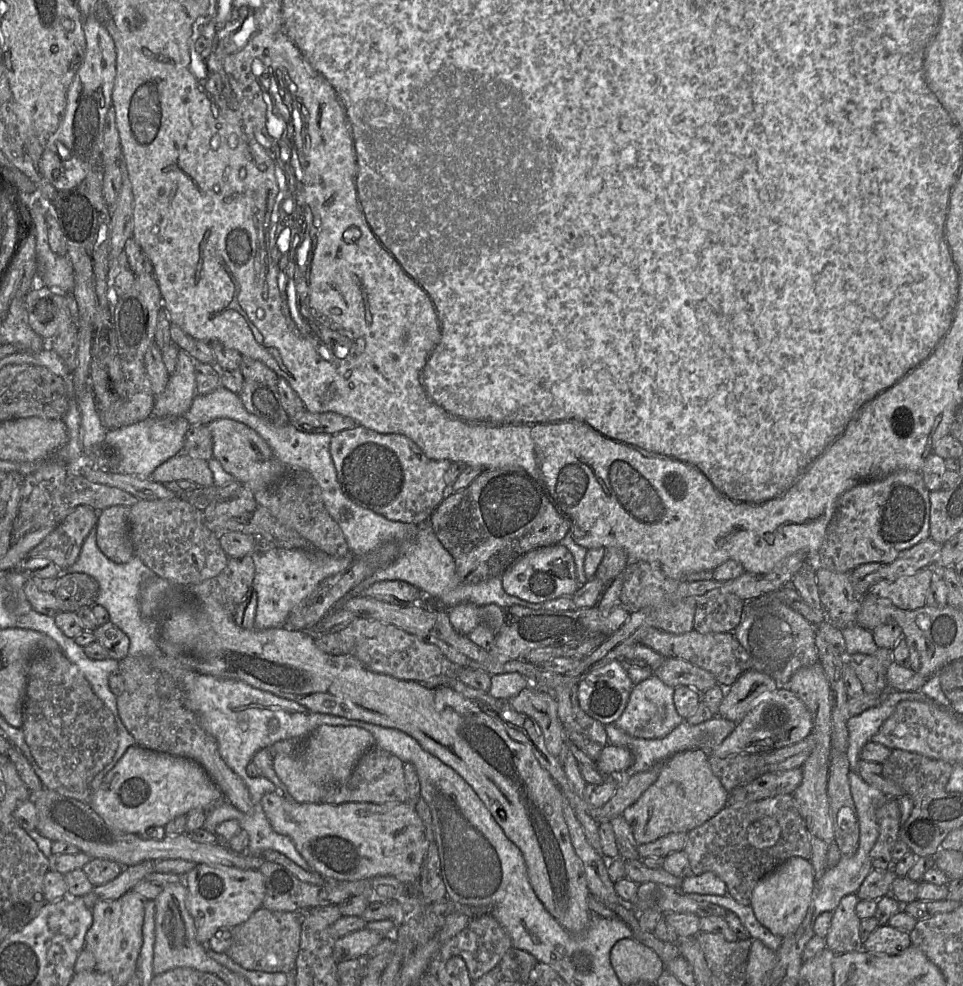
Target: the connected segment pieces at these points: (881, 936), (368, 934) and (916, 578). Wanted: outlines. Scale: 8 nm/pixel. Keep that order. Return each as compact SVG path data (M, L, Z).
M884 925L873 931L862 943L862 951L896 956L910 945L911 940L908 933Z
M365 927L338 938L334 944L333 957L338 964L347 960L365 958L368 951L383 939L380 933Z
M926 567L895 581L882 580L874 584L868 593L877 598L889 599L894 606L902 610L916 610L925 606L926 596L936 573L939 573L939 570Z

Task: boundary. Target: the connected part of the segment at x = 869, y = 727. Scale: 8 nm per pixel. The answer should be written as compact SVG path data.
M890 690L880 705L869 708L847 720L847 758L850 771L860 761L860 752L863 746L870 742L870 739L878 732L883 722L892 715L897 704L904 700L921 701L930 705L937 705L932 699L920 691L898 692Z

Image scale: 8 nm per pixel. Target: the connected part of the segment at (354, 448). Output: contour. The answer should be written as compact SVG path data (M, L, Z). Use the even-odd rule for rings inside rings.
M357 425L332 435L330 454L343 492L356 504L391 521L425 524L449 492L444 475L451 461L429 459L413 440L403 434L383 434Z

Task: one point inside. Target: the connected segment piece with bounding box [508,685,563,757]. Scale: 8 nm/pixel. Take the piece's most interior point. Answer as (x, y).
(540, 705)

